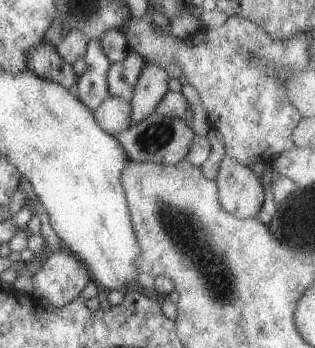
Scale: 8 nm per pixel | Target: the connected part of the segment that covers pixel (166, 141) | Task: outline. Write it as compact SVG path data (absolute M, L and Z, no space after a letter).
M152 112L138 123L130 124L115 137L124 148L128 159L135 162L154 162L156 164L174 165L186 158L192 145L194 133L188 121L182 118L164 118Z

